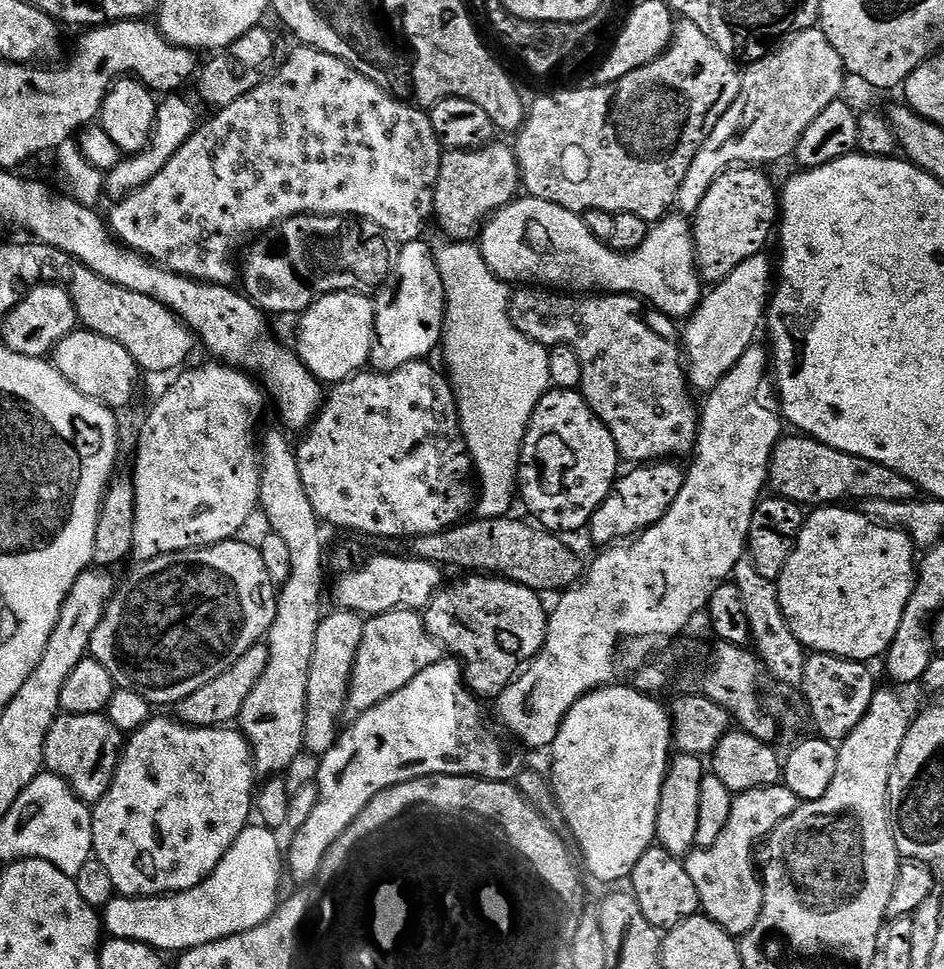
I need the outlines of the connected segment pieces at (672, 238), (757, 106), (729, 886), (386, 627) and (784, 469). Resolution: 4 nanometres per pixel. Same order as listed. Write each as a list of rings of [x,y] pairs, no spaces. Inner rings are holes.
[[[525,195],[488,217],[478,236],[478,247],[486,266],[512,286],[543,286],[568,294],[634,296],[669,318],[691,316],[702,299],[692,229],[687,219],[675,214],[653,223],[642,246],[621,254],[590,234],[583,215]]]
[[[819,26],[807,28],[795,33],[779,45],[777,52],[761,55],[753,59],[752,64],[743,73],[740,82],[740,99],[738,106],[734,106],[714,126],[714,130],[706,138],[706,142],[694,154],[694,162],[690,162],[690,170],[686,170],[686,178],[676,195],[676,204],[679,207],[694,210],[706,198],[706,190],[716,181],[722,173],[727,172],[733,166],[764,166],[764,163],[772,164],[783,156],[791,157],[796,151],[798,138],[802,138],[802,130],[830,106],[830,102],[841,99],[846,81],[846,73],[842,58],[838,58],[838,50],[830,46],[824,31]]]
[[[780,782],[772,787],[748,789],[739,793],[732,801],[729,821],[718,840],[709,848],[697,847],[683,857],[686,874],[690,874],[694,886],[698,886],[703,915],[709,916],[731,936],[744,936],[752,929],[754,922],[758,922],[764,897],[764,885],[756,857],[758,845],[767,840],[783,820],[794,814],[797,803],[795,794]]]
[[[396,608],[393,612],[367,617],[348,687],[347,715],[355,718],[366,714],[366,710],[390,698],[390,694],[402,690],[402,686],[426,670],[426,666],[437,664],[440,659],[442,645],[426,630],[424,617],[419,611]]]
[[[791,434],[792,436],[785,435],[774,446],[772,451],[772,457],[768,463],[768,484],[771,491],[777,496],[785,496],[788,500],[793,500],[794,503],[801,506],[840,506],[845,502],[852,502],[848,500],[857,500],[857,502],[863,502],[866,500],[881,500],[882,502],[902,502],[903,500],[909,501],[917,499],[918,489],[914,482],[910,482],[906,478],[902,478],[902,474],[898,474],[896,470],[890,470],[888,466],[882,466],[878,462],[870,462],[870,458],[858,458],[854,454],[846,454],[842,450],[834,450],[830,446],[826,446],[822,442],[813,440],[810,436],[803,434]]]

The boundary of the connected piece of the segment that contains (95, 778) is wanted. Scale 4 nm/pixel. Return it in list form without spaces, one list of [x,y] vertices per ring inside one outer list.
[[[99,712],[61,714],[46,734],[44,768],[62,777],[85,804],[95,806],[106,794],[106,790],[110,790],[121,751],[122,734],[114,722],[108,720],[107,715]]]

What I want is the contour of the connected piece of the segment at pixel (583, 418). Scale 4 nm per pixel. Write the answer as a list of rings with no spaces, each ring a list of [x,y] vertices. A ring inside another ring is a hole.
[[[552,388],[538,402],[528,423],[524,445],[520,448],[520,475],[518,477],[518,496],[532,511],[531,519],[539,527],[557,534],[587,529],[592,523],[593,514],[600,509],[602,501],[612,493],[616,486],[622,461],[610,438],[610,430],[601,422],[594,410],[584,401],[584,393],[571,388]]]

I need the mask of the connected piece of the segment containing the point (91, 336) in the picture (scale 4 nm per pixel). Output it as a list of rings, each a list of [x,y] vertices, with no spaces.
[[[77,330],[71,332],[50,354],[51,363],[86,398],[94,398],[100,404],[113,410],[128,408],[136,396],[142,371],[135,359],[118,342],[102,334]]]

